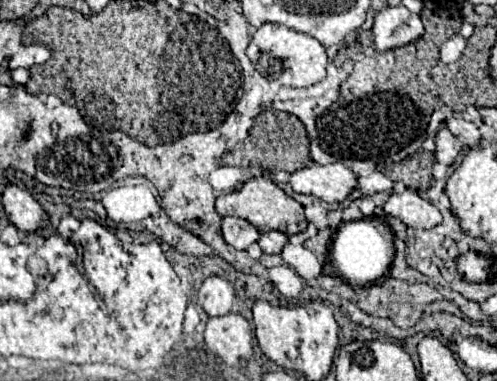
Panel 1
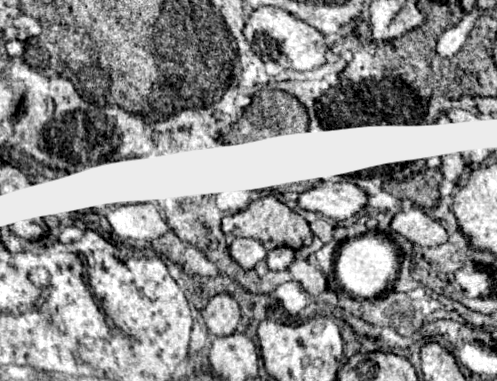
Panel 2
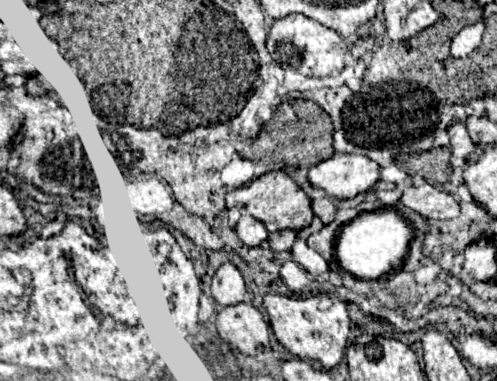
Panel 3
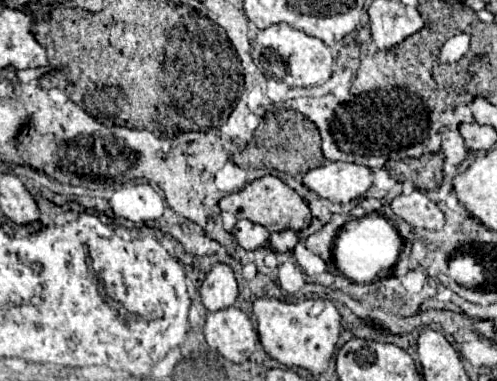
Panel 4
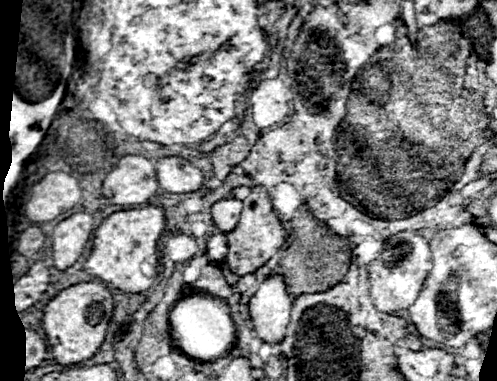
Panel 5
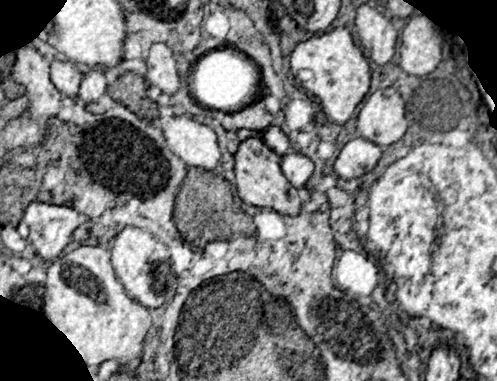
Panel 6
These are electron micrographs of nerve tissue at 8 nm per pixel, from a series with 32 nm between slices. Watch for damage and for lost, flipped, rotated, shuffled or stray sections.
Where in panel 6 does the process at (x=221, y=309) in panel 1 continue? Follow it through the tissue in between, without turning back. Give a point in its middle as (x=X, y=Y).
(x=356, y=157)

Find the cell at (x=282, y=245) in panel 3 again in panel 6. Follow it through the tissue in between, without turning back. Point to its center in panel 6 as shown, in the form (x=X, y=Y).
(x=277, y=139)

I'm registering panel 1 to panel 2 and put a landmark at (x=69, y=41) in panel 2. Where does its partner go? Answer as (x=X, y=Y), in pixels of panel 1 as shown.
(x=75, y=68)

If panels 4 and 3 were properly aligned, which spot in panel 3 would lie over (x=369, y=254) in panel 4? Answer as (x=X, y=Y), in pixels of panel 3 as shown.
(x=377, y=249)

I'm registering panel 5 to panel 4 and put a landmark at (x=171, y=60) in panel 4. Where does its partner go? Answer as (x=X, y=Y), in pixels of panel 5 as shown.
(x=408, y=149)

